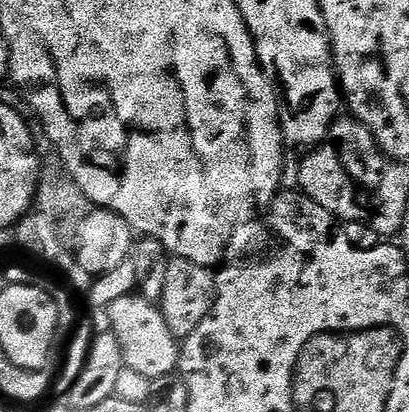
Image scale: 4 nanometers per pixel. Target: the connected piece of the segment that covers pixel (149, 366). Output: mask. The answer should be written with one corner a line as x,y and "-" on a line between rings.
132,293
123,299
118,299
116,303
111,303
107,317
109,317
108,328
118,339
120,350
123,351
123,363
126,369
139,375
147,375
149,381
178,372
181,346
175,335
171,335
160,308
154,302

